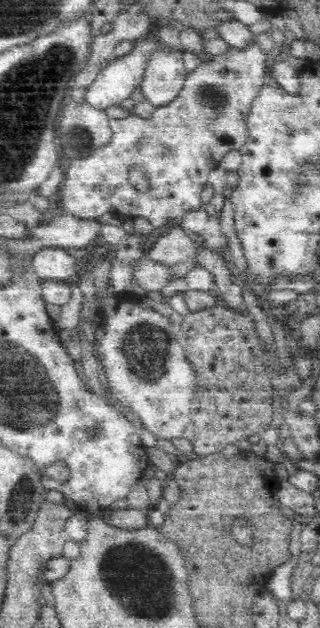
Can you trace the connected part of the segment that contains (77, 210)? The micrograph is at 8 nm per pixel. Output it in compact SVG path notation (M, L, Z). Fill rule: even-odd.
M251 35L246 46L243 46L242 48L229 48L227 46L221 53L202 61L193 71L187 72L182 90L172 100L170 100L170 102L160 104L160 106L155 106L153 113L149 117L144 118L133 115L129 116L127 119L110 119L109 123L112 127L113 133L110 141L103 144L100 148L97 148L89 159L77 160L77 163L74 163L73 166L63 174L64 177L61 179L59 187L59 194L62 197L62 205L64 207L61 211L66 212L67 214L73 214L74 216L83 217L86 220L96 218L97 216L105 216L105 213L107 212L113 213L124 218L125 220L130 220L135 216L142 216L147 218L154 227L162 227L165 223L167 223L166 220L169 220L169 226L178 227L178 220L181 218L182 214L184 214L186 210L190 210L190 208L196 208L196 206L198 206L198 202L201 200L199 195L203 185L207 182L208 172L219 165L220 160L222 160L222 157L224 157L227 152L230 150L238 150L238 148L241 147L241 144L246 141L244 118L246 118L246 112L248 111L248 108L250 108L254 95L258 94L258 90L260 90L263 82L262 77L265 72L264 63L266 56L267 55L264 54L264 50L262 50L262 46L258 44L256 36ZM131 167L144 168L148 172L148 175L150 176L150 188L147 193L136 192L128 182L127 170Z

